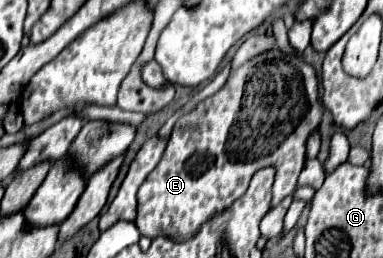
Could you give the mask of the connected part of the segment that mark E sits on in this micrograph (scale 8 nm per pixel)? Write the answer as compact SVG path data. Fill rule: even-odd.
M269 50L255 56L251 62L235 70L215 96L203 100L191 114L183 116L173 126L161 162L139 188L135 226L147 238L173 236L181 242L189 240L203 222L241 198L245 188L249 188L253 174L265 166L273 166L277 170L271 200L271 208L275 208L283 202L283 198L295 192L297 178L305 166L305 140L321 124L321 116L323 104L317 96L317 76L315 70L303 62L303 58L289 56L279 50Z

